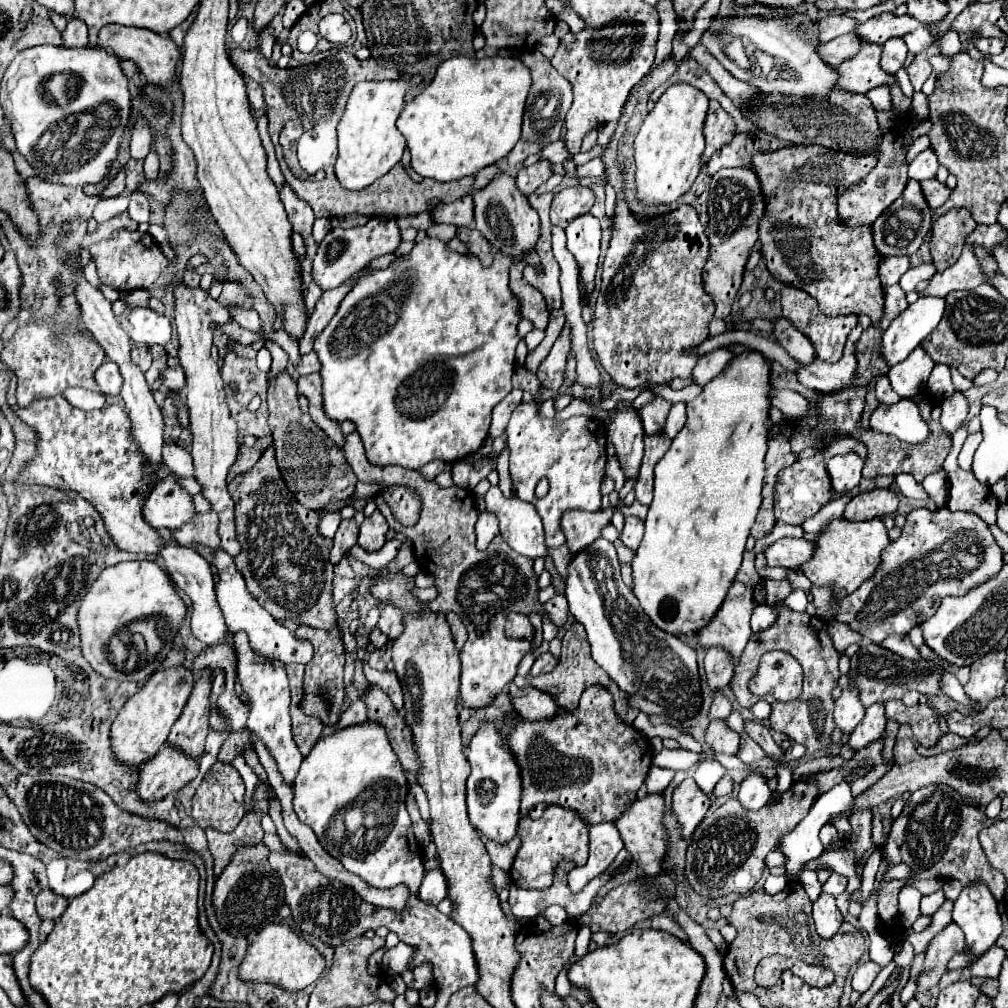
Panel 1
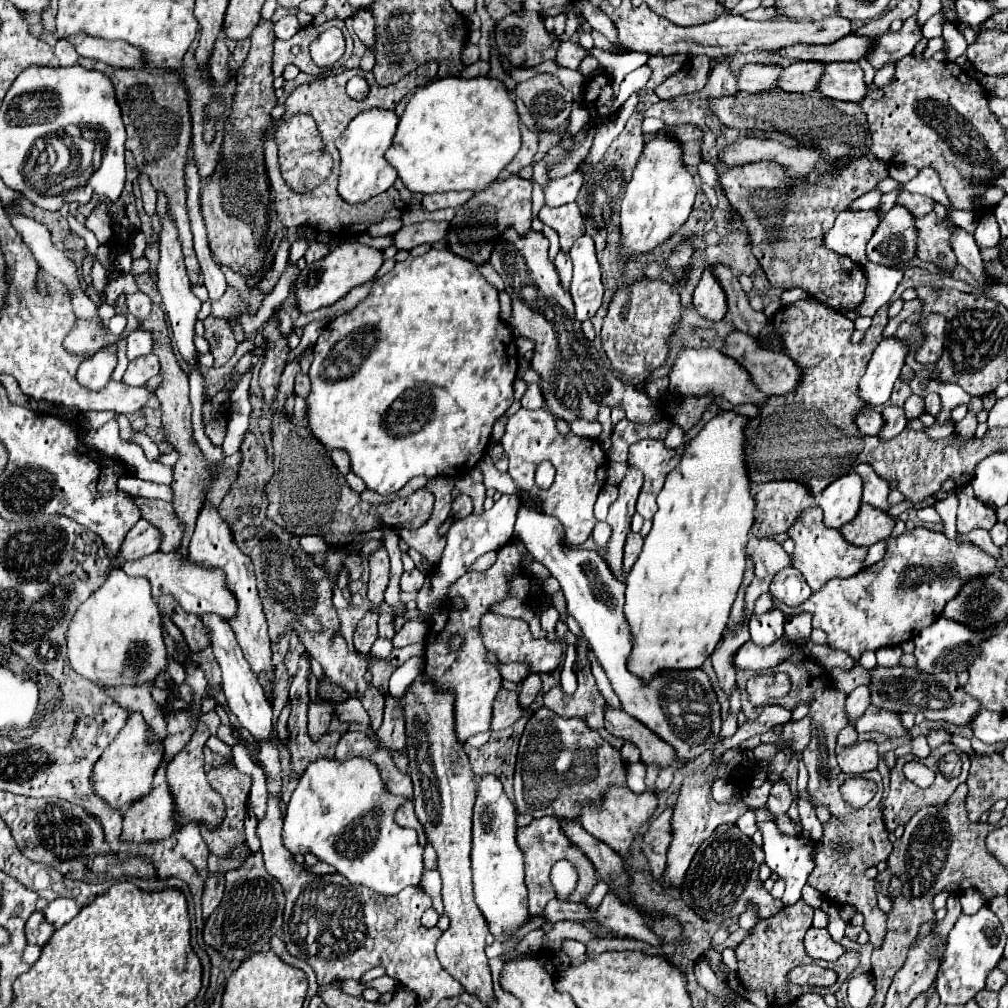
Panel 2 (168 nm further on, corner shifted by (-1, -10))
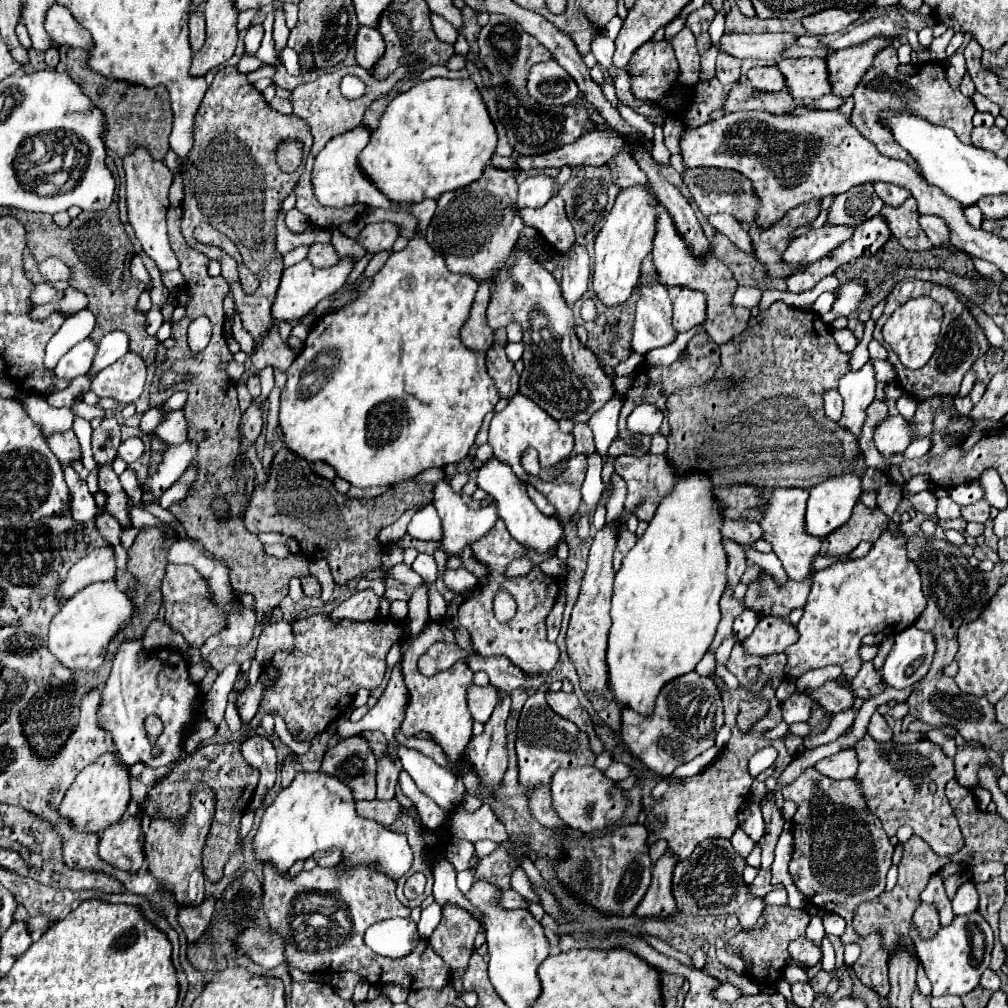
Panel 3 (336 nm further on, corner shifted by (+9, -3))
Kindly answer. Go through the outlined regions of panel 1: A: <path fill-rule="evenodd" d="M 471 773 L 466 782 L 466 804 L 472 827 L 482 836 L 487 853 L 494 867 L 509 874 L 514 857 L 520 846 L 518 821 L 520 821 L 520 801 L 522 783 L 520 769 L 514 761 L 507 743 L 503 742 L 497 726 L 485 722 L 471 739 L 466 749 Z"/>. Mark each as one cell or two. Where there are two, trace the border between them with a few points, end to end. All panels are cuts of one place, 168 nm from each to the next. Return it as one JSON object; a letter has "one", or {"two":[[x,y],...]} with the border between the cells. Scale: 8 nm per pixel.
{"A":{"two":[[517,834],[507,843],[496,843],[489,839],[484,840]]}}

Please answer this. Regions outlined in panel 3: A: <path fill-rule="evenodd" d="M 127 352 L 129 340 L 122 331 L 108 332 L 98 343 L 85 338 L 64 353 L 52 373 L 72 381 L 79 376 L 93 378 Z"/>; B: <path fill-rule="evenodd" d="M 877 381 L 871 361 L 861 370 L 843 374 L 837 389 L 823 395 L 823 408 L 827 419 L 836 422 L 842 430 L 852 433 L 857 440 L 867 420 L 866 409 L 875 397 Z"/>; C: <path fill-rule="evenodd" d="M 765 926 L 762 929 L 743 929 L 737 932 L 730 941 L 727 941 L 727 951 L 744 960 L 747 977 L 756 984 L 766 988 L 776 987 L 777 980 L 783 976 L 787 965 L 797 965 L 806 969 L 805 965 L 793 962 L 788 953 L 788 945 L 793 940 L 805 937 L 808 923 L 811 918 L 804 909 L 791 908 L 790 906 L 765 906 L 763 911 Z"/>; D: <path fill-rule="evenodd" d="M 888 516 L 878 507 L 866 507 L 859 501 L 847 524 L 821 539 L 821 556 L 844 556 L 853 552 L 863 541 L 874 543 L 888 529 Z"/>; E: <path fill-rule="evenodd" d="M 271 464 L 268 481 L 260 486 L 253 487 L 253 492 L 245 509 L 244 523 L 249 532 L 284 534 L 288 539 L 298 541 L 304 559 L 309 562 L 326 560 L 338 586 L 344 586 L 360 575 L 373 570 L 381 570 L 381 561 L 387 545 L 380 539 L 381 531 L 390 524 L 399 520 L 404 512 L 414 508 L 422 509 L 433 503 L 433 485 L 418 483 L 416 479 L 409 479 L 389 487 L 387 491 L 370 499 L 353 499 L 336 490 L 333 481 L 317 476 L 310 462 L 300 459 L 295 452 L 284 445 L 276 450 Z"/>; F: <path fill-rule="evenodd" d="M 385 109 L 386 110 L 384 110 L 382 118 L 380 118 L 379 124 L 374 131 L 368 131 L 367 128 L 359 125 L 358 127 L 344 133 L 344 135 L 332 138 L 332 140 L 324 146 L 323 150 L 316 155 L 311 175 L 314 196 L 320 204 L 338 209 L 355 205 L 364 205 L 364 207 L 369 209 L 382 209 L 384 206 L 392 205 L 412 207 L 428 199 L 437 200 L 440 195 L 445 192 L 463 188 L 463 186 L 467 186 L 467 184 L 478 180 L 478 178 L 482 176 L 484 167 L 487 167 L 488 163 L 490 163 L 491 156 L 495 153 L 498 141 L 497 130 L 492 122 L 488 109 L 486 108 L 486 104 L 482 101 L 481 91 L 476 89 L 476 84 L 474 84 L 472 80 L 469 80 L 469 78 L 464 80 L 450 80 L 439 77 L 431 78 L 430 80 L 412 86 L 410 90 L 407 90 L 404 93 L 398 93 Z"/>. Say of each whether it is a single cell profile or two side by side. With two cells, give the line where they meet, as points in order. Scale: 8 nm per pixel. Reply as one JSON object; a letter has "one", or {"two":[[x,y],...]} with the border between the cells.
{"A":{"two":[[97,343],[92,363],[86,375]]},"B":{"two":[[837,389],[842,400],[842,414],[836,422]]},"C":"one","D":"one","E":"one","F":{"two":[[371,131],[367,143],[359,152],[358,167],[393,204]]}}

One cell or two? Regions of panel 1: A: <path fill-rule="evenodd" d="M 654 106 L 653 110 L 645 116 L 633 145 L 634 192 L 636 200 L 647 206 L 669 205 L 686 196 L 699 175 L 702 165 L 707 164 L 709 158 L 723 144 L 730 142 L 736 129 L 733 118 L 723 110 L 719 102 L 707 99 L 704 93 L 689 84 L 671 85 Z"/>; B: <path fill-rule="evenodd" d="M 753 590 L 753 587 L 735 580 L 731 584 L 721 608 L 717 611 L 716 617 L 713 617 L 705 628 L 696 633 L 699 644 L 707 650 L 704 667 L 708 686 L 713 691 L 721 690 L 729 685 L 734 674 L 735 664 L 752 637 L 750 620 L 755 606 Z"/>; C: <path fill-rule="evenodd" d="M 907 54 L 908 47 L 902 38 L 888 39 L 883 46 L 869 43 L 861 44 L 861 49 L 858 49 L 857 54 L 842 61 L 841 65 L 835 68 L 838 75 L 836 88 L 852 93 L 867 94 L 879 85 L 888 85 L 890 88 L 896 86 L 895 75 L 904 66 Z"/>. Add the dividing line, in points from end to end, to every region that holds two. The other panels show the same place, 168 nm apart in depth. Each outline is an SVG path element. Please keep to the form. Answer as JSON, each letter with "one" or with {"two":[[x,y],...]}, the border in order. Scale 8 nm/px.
{"A":{"two":[[710,100],[707,103],[701,130],[704,136],[704,149],[700,154],[702,164]]},"B":{"two":[[707,650],[711,647],[720,646],[735,662]]},"C":{"two":[[883,46],[880,52],[879,65],[894,77]]}}

